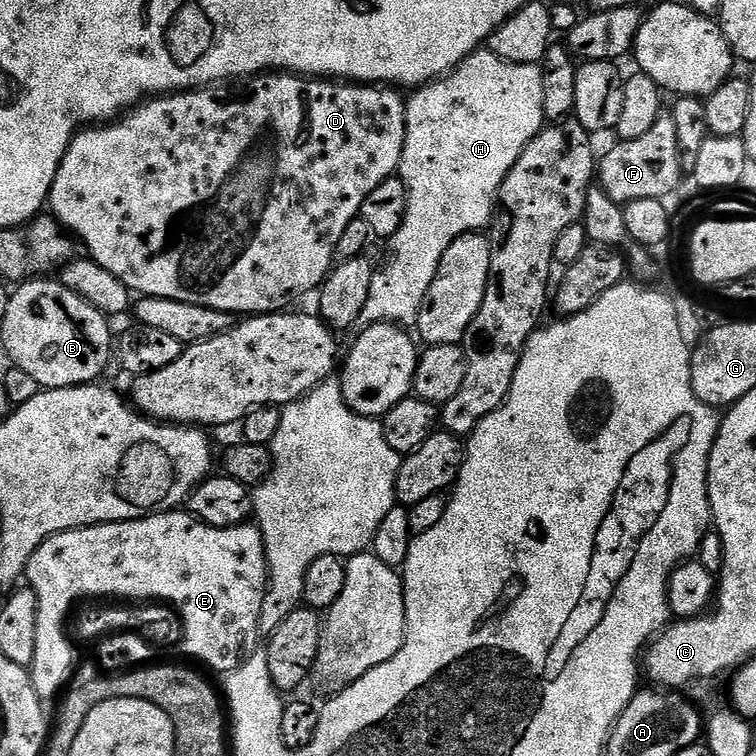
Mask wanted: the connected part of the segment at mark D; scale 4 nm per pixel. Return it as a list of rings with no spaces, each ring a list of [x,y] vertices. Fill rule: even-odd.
[[[269,70],[259,76],[249,76],[247,78],[237,79],[235,82],[217,82],[207,88],[194,88],[191,90],[176,90],[171,94],[161,94],[148,99],[136,105],[135,108],[123,113],[122,118],[117,118],[111,122],[105,123],[103,126],[88,126],[76,133],[76,137],[70,142],[70,146],[66,150],[66,154],[62,158],[62,162],[58,166],[58,174],[52,183],[50,193],[50,208],[52,204],[51,215],[77,241],[78,239],[84,243],[87,255],[94,262],[98,262],[98,266],[102,266],[102,270],[106,270],[110,274],[114,274],[114,278],[118,278],[133,293],[140,296],[153,296],[154,298],[170,298],[174,302],[190,302],[194,306],[206,306],[213,308],[219,312],[231,312],[233,314],[267,314],[270,312],[278,312],[287,309],[295,302],[299,296],[304,296],[307,292],[315,293],[327,278],[329,272],[334,267],[336,260],[336,247],[338,246],[338,238],[342,238],[342,230],[346,230],[346,226],[350,226],[350,222],[357,219],[362,210],[362,202],[366,202],[366,198],[370,198],[370,193],[378,186],[382,186],[382,182],[393,179],[397,175],[400,167],[400,159],[402,158],[402,150],[404,149],[404,139],[406,138],[406,114],[404,113],[405,97],[401,95],[395,87],[392,86],[361,86],[355,82],[337,82],[331,78],[312,78],[308,79],[295,74],[286,72],[277,72]]]

